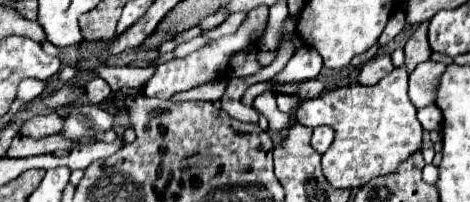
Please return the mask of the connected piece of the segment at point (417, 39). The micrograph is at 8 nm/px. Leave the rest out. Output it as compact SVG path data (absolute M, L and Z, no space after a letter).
M428 21L420 23L420 25L416 27L416 31L410 35L410 39L406 41L406 45L404 45L404 51L406 51L406 69L408 69L408 73L412 73L418 63L430 59L432 49L430 49L430 45L428 45L426 29L428 29Z

